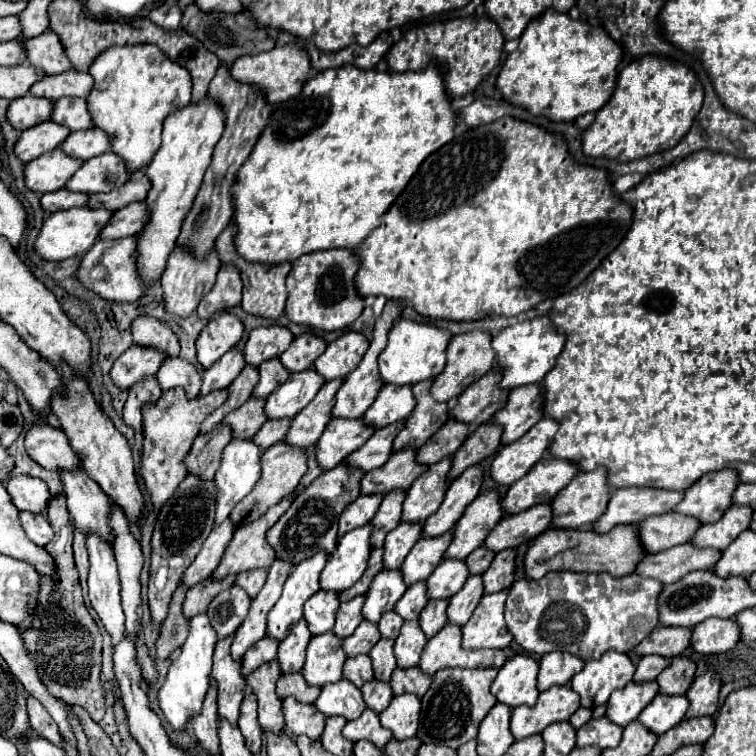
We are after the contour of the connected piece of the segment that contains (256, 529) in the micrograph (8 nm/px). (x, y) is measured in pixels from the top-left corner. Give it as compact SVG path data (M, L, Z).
M290 492L284 500L280 500L280 504L272 506L266 514L262 514L254 522L242 524L236 530L232 544L226 548L226 554L214 572L216 580L220 580L228 574L238 574L244 570L270 566L276 560L276 552L270 548L270 544L266 540L266 532L290 508L294 496L296 496L296 492Z

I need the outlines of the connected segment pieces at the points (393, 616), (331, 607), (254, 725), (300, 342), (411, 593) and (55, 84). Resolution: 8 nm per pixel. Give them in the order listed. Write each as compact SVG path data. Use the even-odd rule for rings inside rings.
M388 610L388 612L384 612L384 616L380 618L378 628L380 628L380 634L382 634L384 638L392 638L392 640L394 640L394 638L398 636L402 624L404 624L404 620L402 620L394 610Z
M318 590L314 596L310 596L304 604L304 618L308 620L310 632L322 634L334 628L338 606L340 600L338 600L338 592L334 590Z
M248 694L242 702L242 708L240 708L240 718L238 718L238 726L244 734L244 740L250 748L252 754L258 754L260 752L260 746L262 746L262 728L258 724L258 712L256 712L256 696L254 694Z
M304 332L294 338L294 342L280 356L280 360L290 372L302 372L302 370L310 368L324 350L326 350L326 342L320 336L316 336L312 332Z
M416 582L412 584L406 594L398 600L394 610L404 618L404 620L418 620L422 608L428 604L426 596L426 582Z
M68 70L64 74L54 74L42 78L36 86L30 88L32 96L46 96L50 100L58 100L64 96L88 96L94 86L94 80L88 72Z

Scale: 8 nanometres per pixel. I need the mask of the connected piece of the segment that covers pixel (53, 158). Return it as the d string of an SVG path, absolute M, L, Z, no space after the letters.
M56 148L54 152L46 152L44 156L26 164L26 186L38 194L62 190L80 166L82 160L72 158Z

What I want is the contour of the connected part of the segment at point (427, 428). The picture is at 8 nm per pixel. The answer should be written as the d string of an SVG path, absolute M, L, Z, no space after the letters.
M434 378L422 380L414 386L414 396L418 400L414 412L410 414L404 430L394 440L394 452L402 448L420 448L438 428L442 428L448 420L448 404L436 402L430 396L430 386Z

